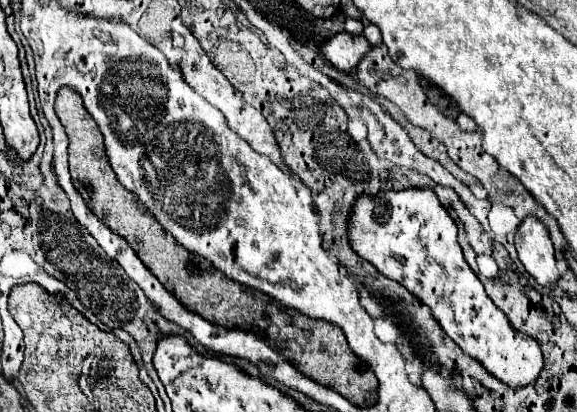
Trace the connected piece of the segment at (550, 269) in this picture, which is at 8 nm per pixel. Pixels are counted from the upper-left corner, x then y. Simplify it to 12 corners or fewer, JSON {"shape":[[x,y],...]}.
{"shape":[[526,217],[514,243],[540,285],[560,279],[548,229]]}

